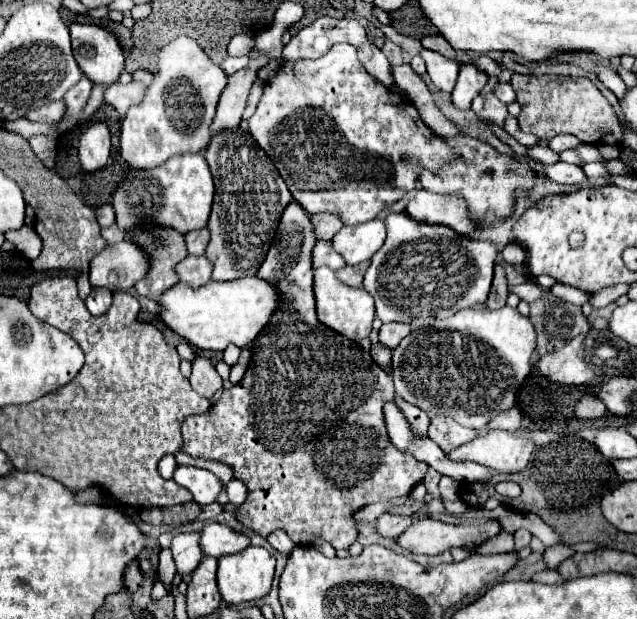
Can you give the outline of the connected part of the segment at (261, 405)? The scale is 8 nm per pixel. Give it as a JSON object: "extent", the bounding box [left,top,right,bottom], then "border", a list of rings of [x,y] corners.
{"extent":[182,202,428,550],"border":[[[292,202],[284,210],[276,238],[256,274],[276,286],[280,296],[278,308],[250,344],[252,360],[244,378],[230,390],[224,390],[208,412],[188,416],[182,422],[182,452],[192,458],[224,462],[232,468],[234,478],[246,484],[248,498],[234,512],[242,526],[264,538],[280,528],[298,546],[308,546],[314,536],[320,536],[336,550],[346,550],[356,540],[352,514],[372,502],[408,496],[422,482],[428,466],[412,460],[412,456],[404,456],[388,438],[382,406],[394,398],[392,376],[374,364],[368,352],[364,352],[362,360],[360,344],[334,332],[316,318],[312,292],[314,244],[316,234],[308,214]]]}

